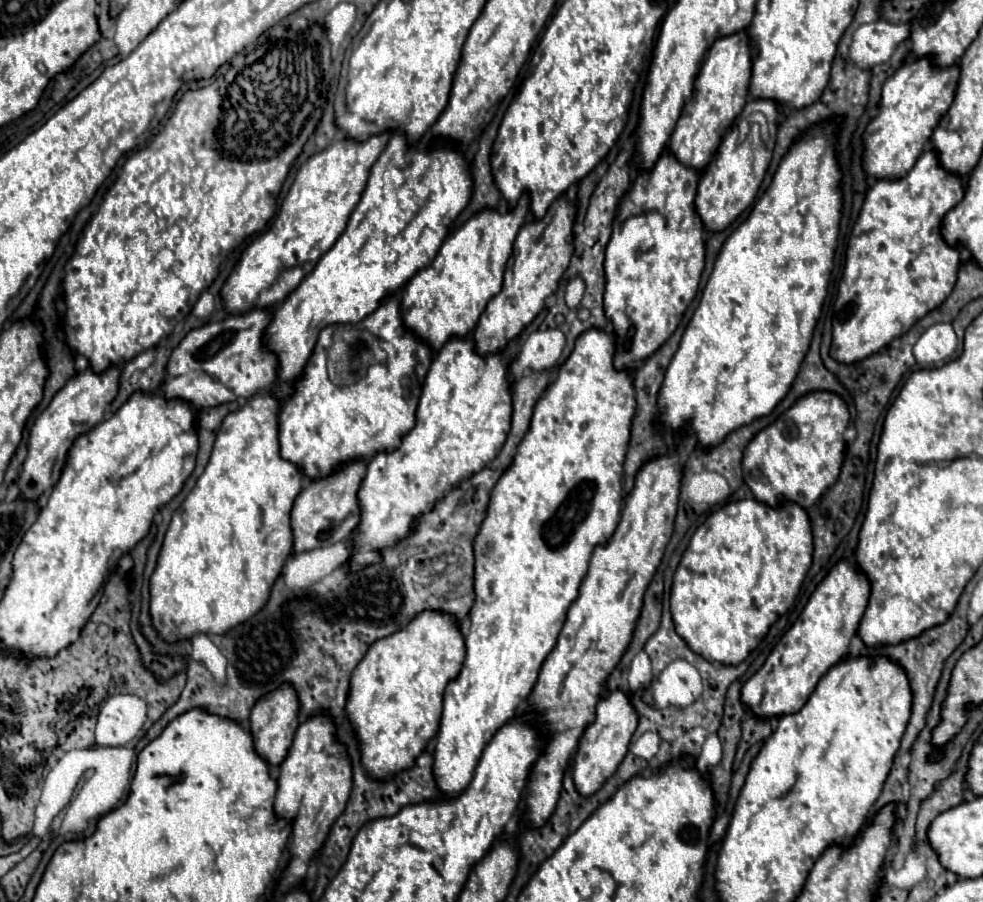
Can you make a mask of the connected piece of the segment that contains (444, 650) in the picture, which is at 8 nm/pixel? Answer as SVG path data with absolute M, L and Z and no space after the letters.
M424 609L422 613L418 613L418 617L414 617L414 621L406 625L406 629L400 629L398 633L392 633L390 637L384 637L382 641L370 645L366 657L352 673L350 695L346 703L348 717L362 743L362 763L370 777L390 779L394 773L414 765L414 759L438 733L444 689L446 683L458 675L464 653L466 643L454 613L438 613L432 609Z

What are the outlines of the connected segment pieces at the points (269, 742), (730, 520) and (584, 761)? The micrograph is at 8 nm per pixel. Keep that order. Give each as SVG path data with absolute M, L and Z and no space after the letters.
M290 683L280 685L274 693L268 693L266 697L260 697L258 703L254 705L250 713L250 731L254 735L254 747L270 765L278 765L286 757L288 747L292 745L296 727L300 725L298 711L300 711L298 693Z
M740 499L722 505L696 529L674 573L670 609L678 635L704 659L738 665L764 639L770 625L794 603L812 563L812 523L804 507L782 501L770 507L758 499Z
M614 689L610 691L610 695L598 701L594 711L594 721L588 723L588 727L584 729L572 765L574 783L582 795L596 793L602 787L602 783L616 771L616 767L628 753L628 745L636 727L638 727L638 711L634 709L630 697L622 689Z

